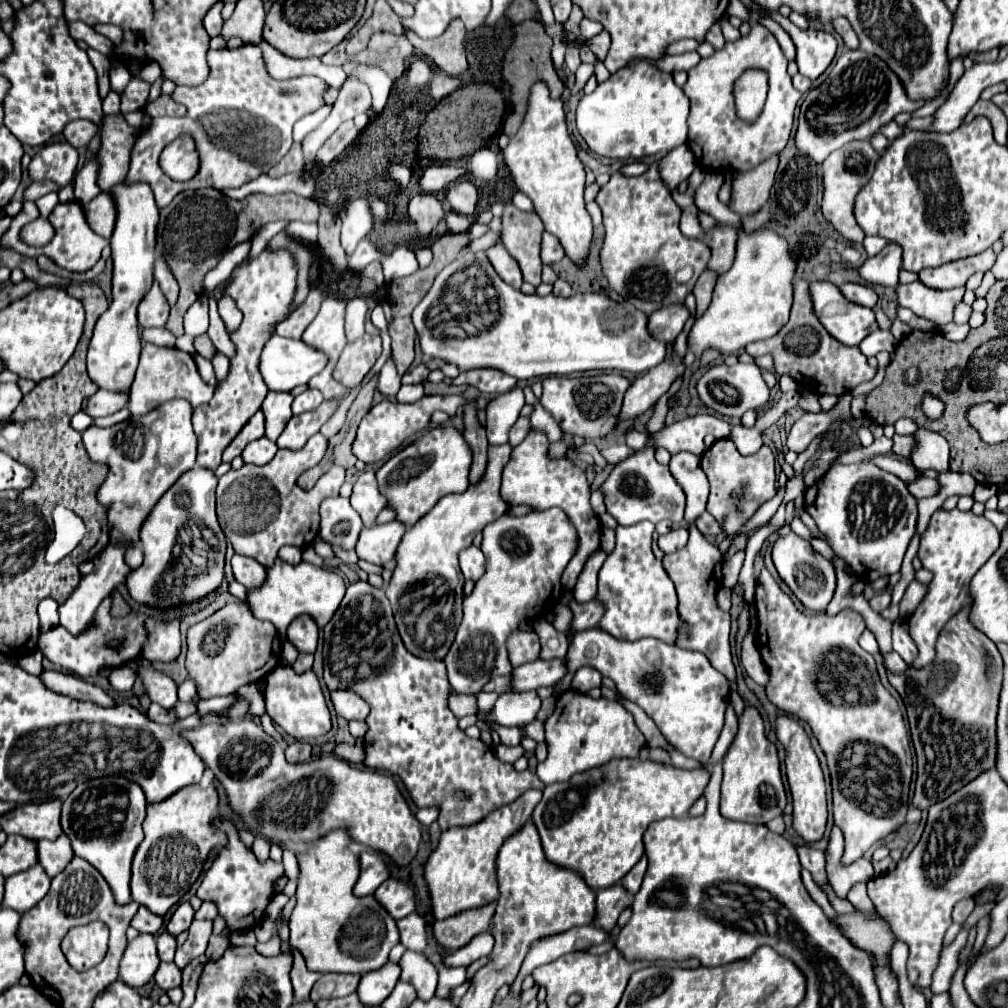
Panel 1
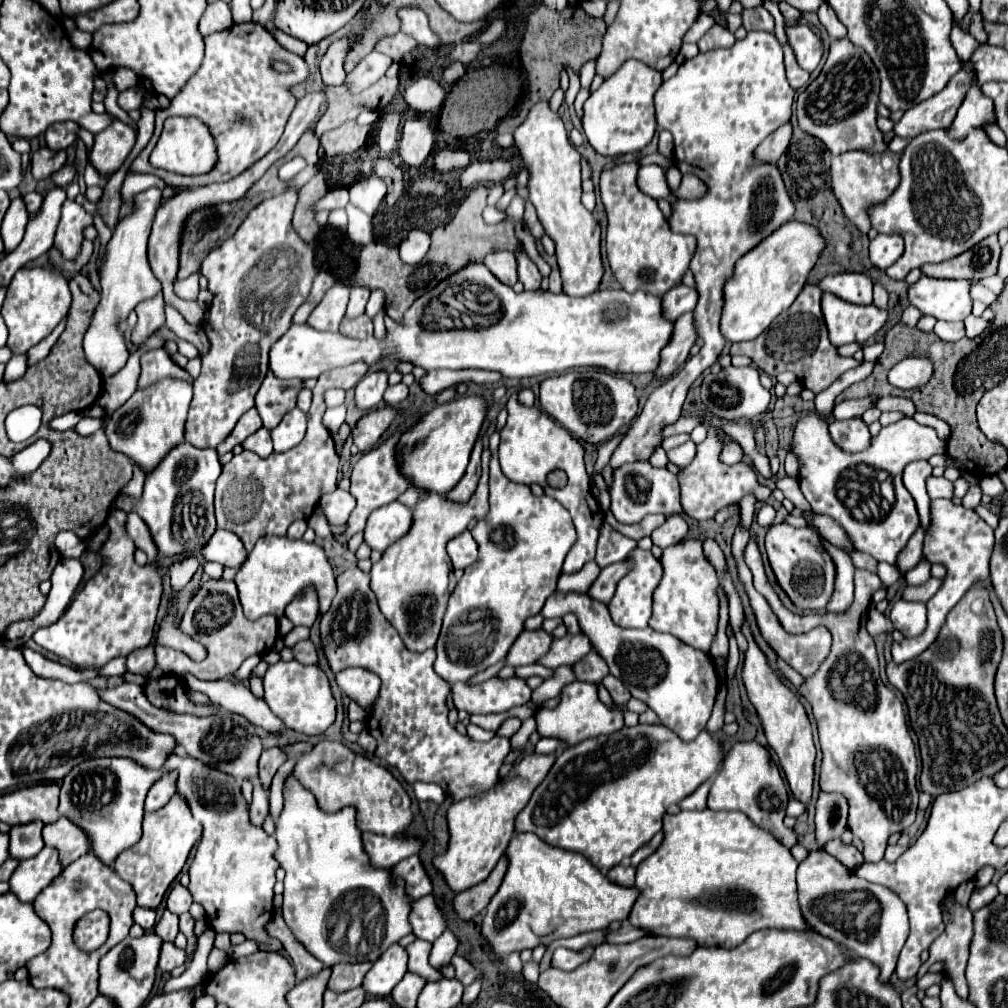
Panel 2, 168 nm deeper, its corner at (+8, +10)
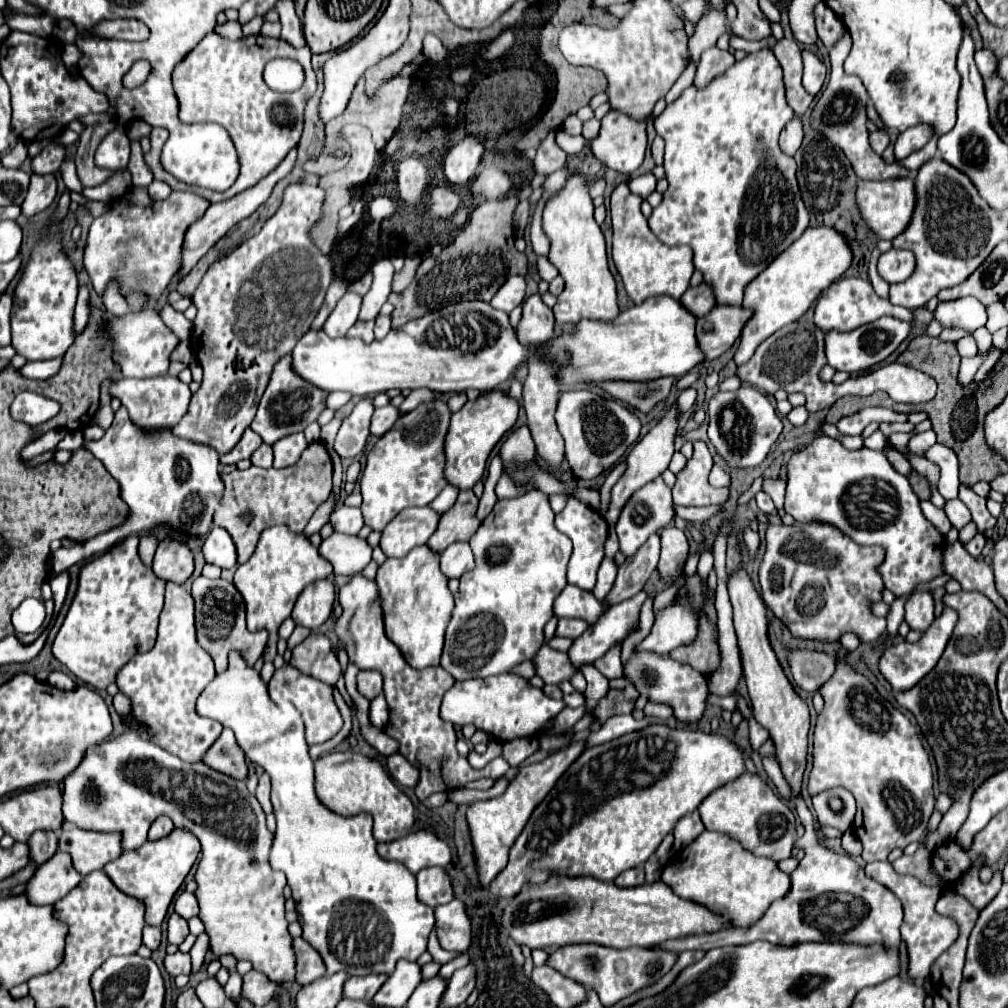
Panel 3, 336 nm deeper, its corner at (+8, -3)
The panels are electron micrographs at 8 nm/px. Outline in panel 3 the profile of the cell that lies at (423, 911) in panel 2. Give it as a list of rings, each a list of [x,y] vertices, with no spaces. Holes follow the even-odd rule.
[[[453,899],[451,903],[435,907],[435,933],[443,949],[467,951],[471,943],[471,923],[465,913],[465,903]]]

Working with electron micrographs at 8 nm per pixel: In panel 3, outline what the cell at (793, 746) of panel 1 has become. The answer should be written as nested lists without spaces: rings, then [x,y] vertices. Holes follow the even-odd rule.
[[[743,569],[729,577],[729,597],[733,603],[733,625],[739,639],[743,675],[749,689],[749,699],[753,705],[755,721],[769,731],[769,737],[775,745],[775,755],[781,765],[783,777],[791,787],[793,797],[801,795],[803,773],[807,767],[807,749],[809,749],[809,709],[807,703],[793,691],[787,681],[771,645],[767,639],[767,613],[761,597],[757,595],[751,579]]]

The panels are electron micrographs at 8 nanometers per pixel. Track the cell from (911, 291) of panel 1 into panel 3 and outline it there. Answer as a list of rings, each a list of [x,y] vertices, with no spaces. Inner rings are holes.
[[[965,297],[959,301],[941,301],[933,311],[933,319],[939,321],[941,327],[959,327],[973,333],[977,327],[985,325],[987,313],[975,297]]]

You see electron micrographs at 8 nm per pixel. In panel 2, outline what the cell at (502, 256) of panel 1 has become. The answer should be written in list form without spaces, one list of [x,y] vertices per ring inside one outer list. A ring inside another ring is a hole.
[[[493,252],[487,256],[485,266],[499,282],[507,286],[513,286],[517,282],[517,260],[513,252]]]

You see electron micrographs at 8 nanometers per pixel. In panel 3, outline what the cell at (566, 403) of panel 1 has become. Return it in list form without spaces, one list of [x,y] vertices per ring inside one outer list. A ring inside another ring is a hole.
[[[589,389],[563,391],[559,395],[555,421],[565,441],[565,457],[569,461],[569,469],[577,479],[593,479],[603,469],[617,463],[625,455],[627,447],[639,439],[641,431],[641,423],[631,409],[619,405],[613,399],[603,399]]]

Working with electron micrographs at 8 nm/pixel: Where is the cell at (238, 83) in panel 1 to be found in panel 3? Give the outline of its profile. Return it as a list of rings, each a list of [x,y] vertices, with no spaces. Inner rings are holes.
[[[207,33],[203,41],[187,55],[174,69],[172,74],[175,93],[179,99],[179,119],[183,123],[201,123],[211,121],[221,125],[229,135],[237,149],[239,157],[239,177],[237,181],[223,193],[201,189],[193,185],[185,185],[163,171],[159,163],[161,147],[167,139],[167,129],[153,129],[151,131],[151,151],[145,153],[145,163],[153,171],[155,181],[165,181],[173,191],[191,191],[199,193],[201,197],[207,197],[207,201],[217,203],[223,199],[229,199],[249,187],[253,187],[261,177],[265,177],[269,171],[273,171],[283,157],[289,153],[291,147],[295,147],[301,139],[303,131],[303,109],[307,99],[315,93],[317,81],[315,73],[311,69],[311,51],[307,47],[293,49],[283,39],[271,39],[263,35],[249,35],[241,37],[237,41],[229,41],[219,37],[217,33]],[[277,57],[295,59],[305,69],[305,83],[295,93],[277,93],[271,91],[263,81],[263,67]]]

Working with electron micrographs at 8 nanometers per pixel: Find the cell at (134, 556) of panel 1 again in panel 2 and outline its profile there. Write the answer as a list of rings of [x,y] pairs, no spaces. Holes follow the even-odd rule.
[[[113,510],[109,522],[111,536],[99,548],[99,556],[103,558],[101,568],[85,582],[65,614],[55,624],[39,628],[33,636],[39,646],[79,668],[101,668],[117,656],[129,656],[135,648],[147,646],[155,632],[157,610],[163,594],[163,580],[157,570],[151,566],[139,566],[133,558],[137,546],[125,530],[125,512]]]

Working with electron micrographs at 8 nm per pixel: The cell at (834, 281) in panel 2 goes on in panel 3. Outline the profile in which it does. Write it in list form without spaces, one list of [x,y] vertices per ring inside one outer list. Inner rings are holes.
[[[843,277],[835,283],[831,283],[823,293],[821,297],[817,299],[817,307],[815,307],[815,325],[821,327],[823,331],[829,331],[829,329],[837,329],[837,331],[851,331],[851,329],[857,329],[865,323],[873,323],[875,319],[883,317],[883,315],[893,315],[897,319],[903,319],[903,321],[911,321],[913,315],[909,309],[903,309],[903,307],[895,307],[891,305],[889,301],[881,299],[869,281],[861,279],[861,277]]]

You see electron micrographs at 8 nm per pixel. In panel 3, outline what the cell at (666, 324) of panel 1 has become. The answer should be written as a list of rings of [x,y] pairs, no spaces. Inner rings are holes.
[[[701,283],[699,287],[689,287],[679,301],[687,309],[691,309],[691,313],[695,313],[695,317],[703,317],[715,307],[715,297],[711,293],[711,287],[705,283]]]

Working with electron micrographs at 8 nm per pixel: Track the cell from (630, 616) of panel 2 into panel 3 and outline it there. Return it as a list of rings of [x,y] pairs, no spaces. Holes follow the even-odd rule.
[[[615,643],[599,661],[595,661],[595,669],[603,673],[607,679],[615,679],[623,675],[623,665],[619,665],[619,655],[621,655],[621,643]]]

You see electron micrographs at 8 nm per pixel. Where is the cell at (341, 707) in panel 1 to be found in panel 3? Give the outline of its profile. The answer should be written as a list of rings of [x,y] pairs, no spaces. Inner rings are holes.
[[[359,671],[357,675],[357,691],[365,697],[365,699],[375,699],[377,695],[381,695],[381,673],[377,671]]]

